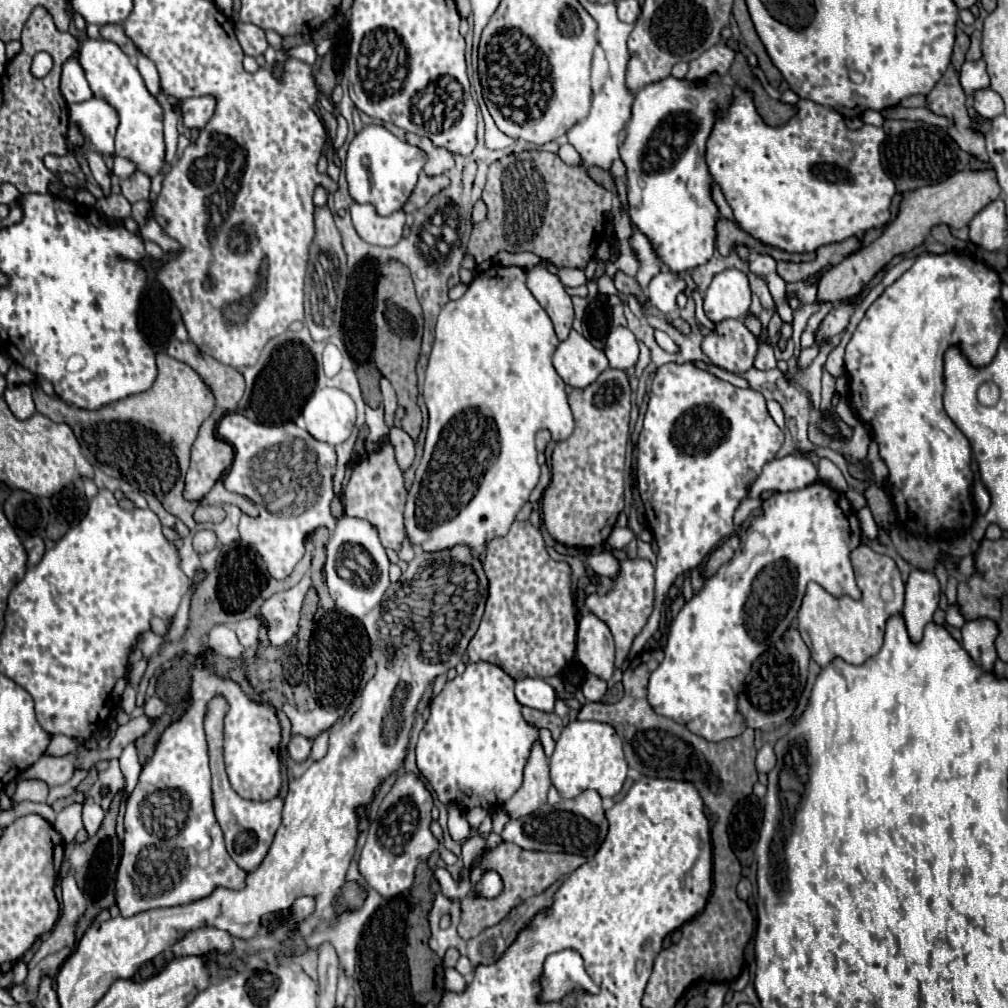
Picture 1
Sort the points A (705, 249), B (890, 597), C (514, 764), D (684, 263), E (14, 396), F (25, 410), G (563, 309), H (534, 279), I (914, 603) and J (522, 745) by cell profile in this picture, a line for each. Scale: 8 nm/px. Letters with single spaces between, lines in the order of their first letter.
A D
B
C J
E F
G H
I

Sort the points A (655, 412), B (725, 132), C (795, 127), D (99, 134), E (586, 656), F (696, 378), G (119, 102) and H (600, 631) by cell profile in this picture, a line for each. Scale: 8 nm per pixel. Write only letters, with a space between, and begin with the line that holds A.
A F
B C
D
E H
G

